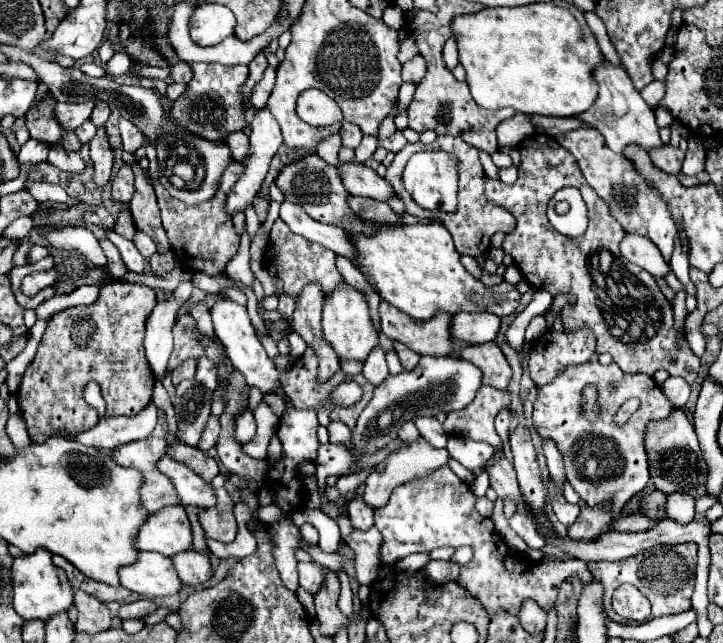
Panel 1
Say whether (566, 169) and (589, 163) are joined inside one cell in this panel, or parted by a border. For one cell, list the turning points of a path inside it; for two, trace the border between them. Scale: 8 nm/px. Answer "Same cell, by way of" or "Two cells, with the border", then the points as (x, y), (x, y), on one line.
Two cells, with the border (558, 143), (565, 147), (565, 150), (572, 153), (573, 158), (576, 158), (577, 166), (580, 166), (588, 185), (592, 187), (593, 191)

